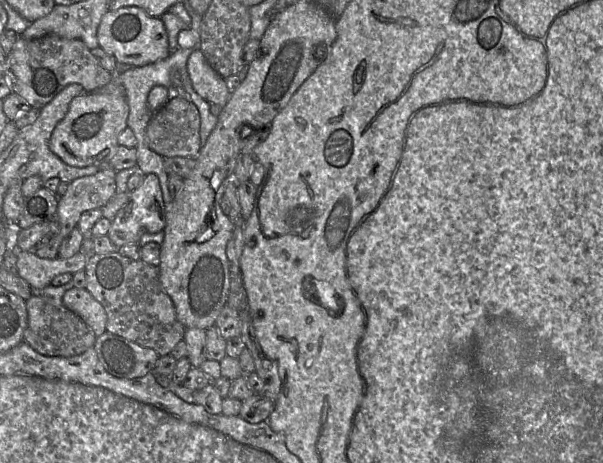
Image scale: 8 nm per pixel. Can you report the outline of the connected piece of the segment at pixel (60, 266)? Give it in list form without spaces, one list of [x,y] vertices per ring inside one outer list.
[[[18,251],[17,274],[23,278],[32,289],[42,289],[49,286],[52,280],[62,273],[76,273],[85,270],[88,255],[78,252],[70,258],[47,259],[40,258],[34,251]]]

